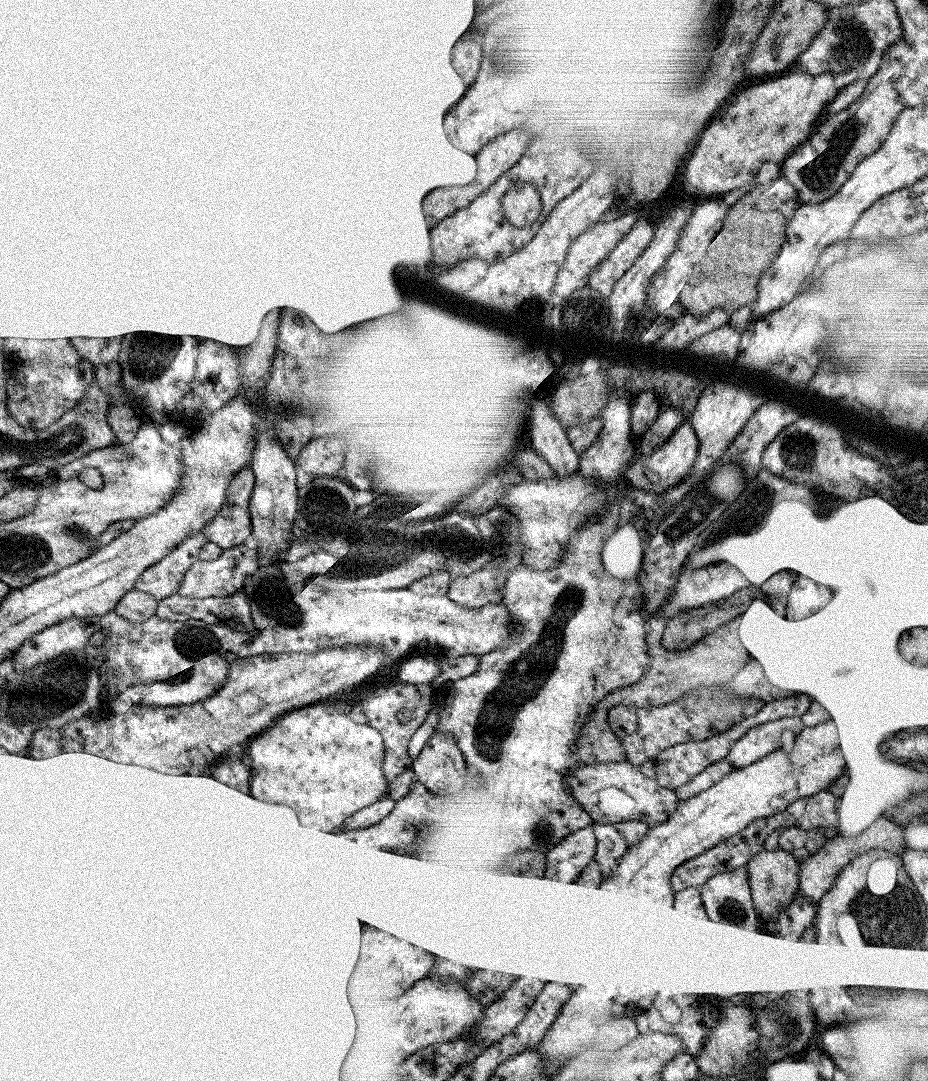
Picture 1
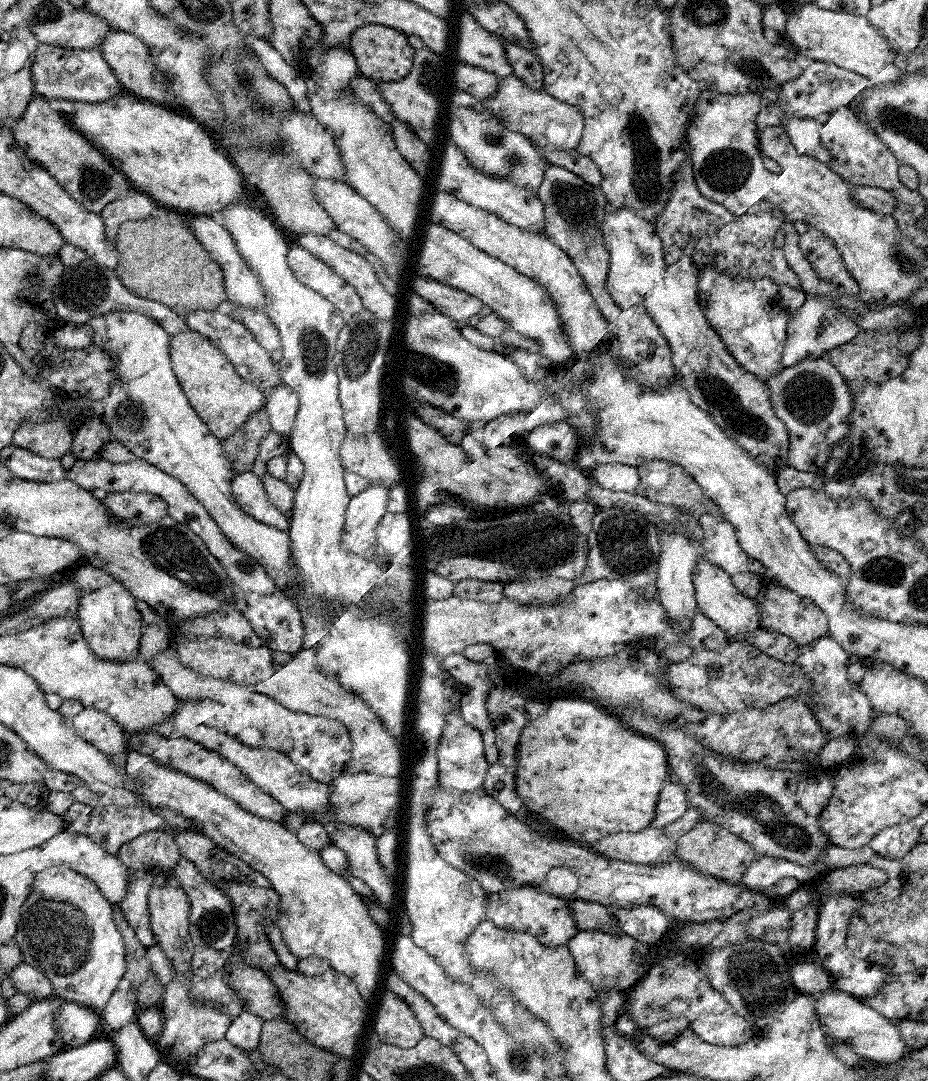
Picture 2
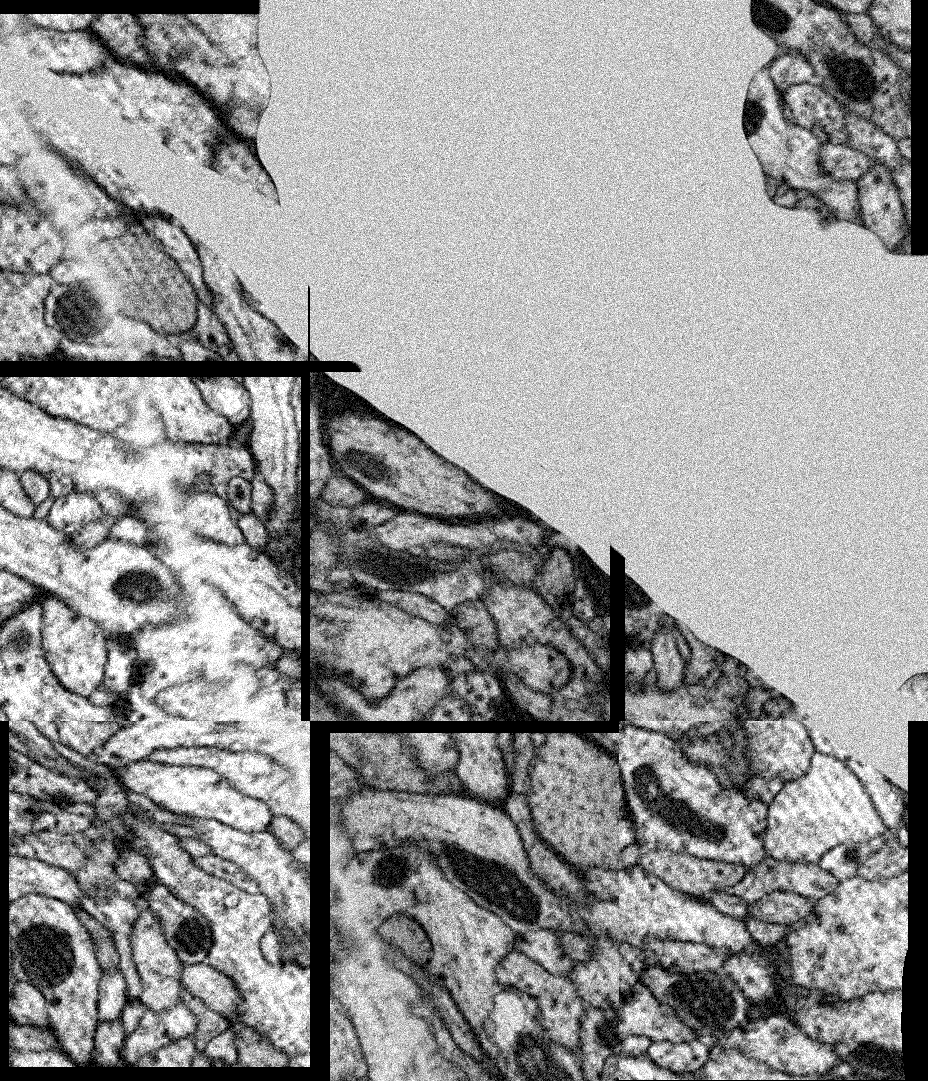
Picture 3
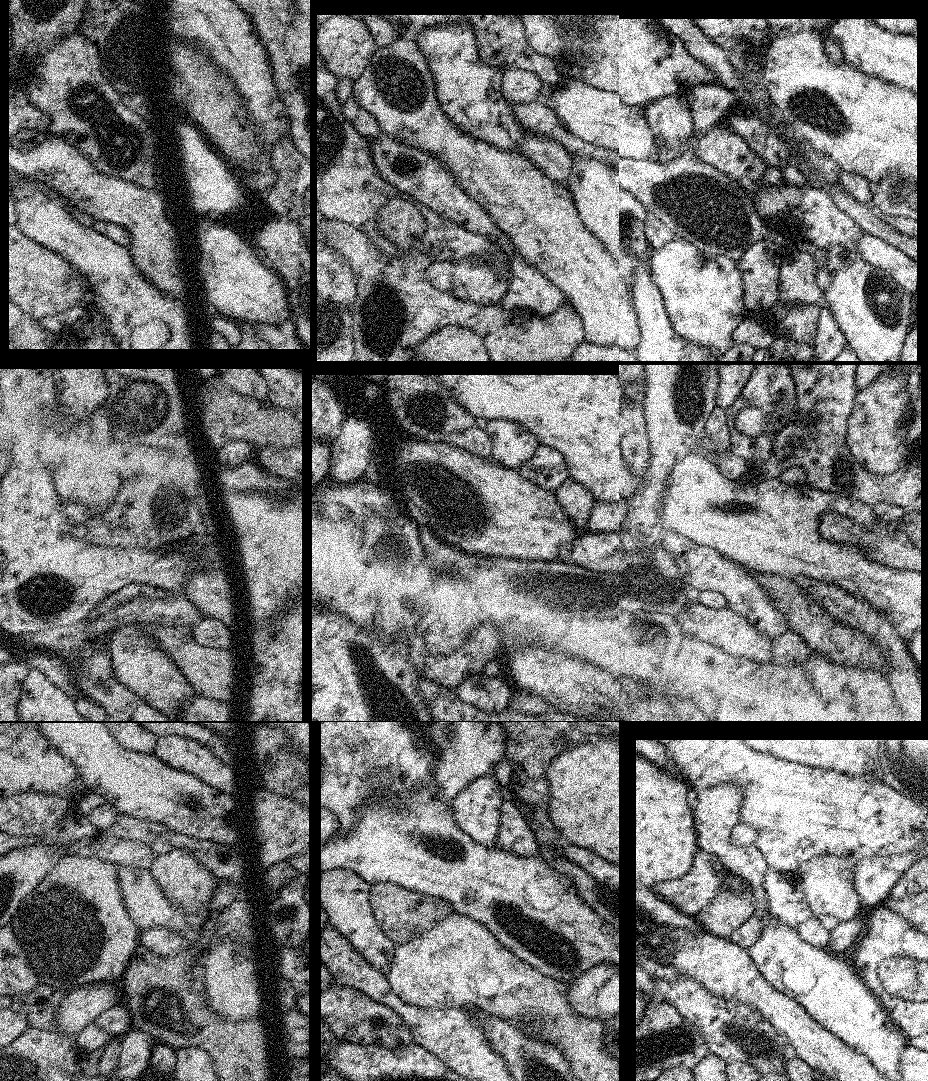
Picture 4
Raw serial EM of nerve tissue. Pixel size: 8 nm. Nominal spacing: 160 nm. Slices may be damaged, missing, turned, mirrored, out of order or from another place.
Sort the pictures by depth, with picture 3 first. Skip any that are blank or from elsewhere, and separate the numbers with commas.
3, 2, 1, 4

